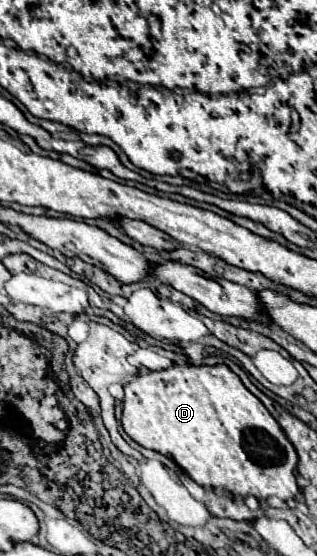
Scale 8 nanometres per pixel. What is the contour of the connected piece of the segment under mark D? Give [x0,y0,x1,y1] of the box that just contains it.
[122,364,300,502]

